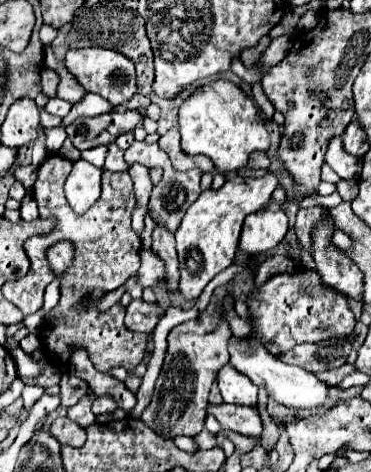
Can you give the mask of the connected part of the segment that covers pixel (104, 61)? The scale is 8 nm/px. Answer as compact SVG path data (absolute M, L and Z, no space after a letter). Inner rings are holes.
M69 49L67 55L65 55L65 67L85 87L85 91L101 95L103 99L107 99L115 107L129 101L137 91L137 87L135 87L135 67L127 57L123 57L117 51L109 51L109 49Z

